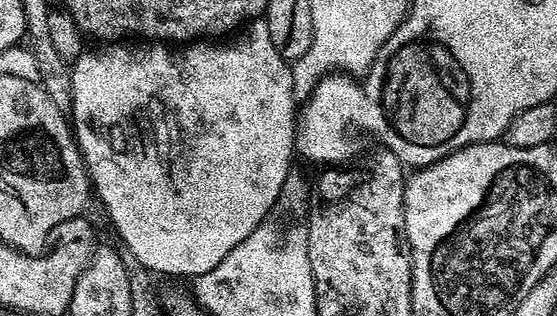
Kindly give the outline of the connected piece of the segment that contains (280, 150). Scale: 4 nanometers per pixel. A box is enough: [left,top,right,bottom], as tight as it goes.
[70,21,298,277]

